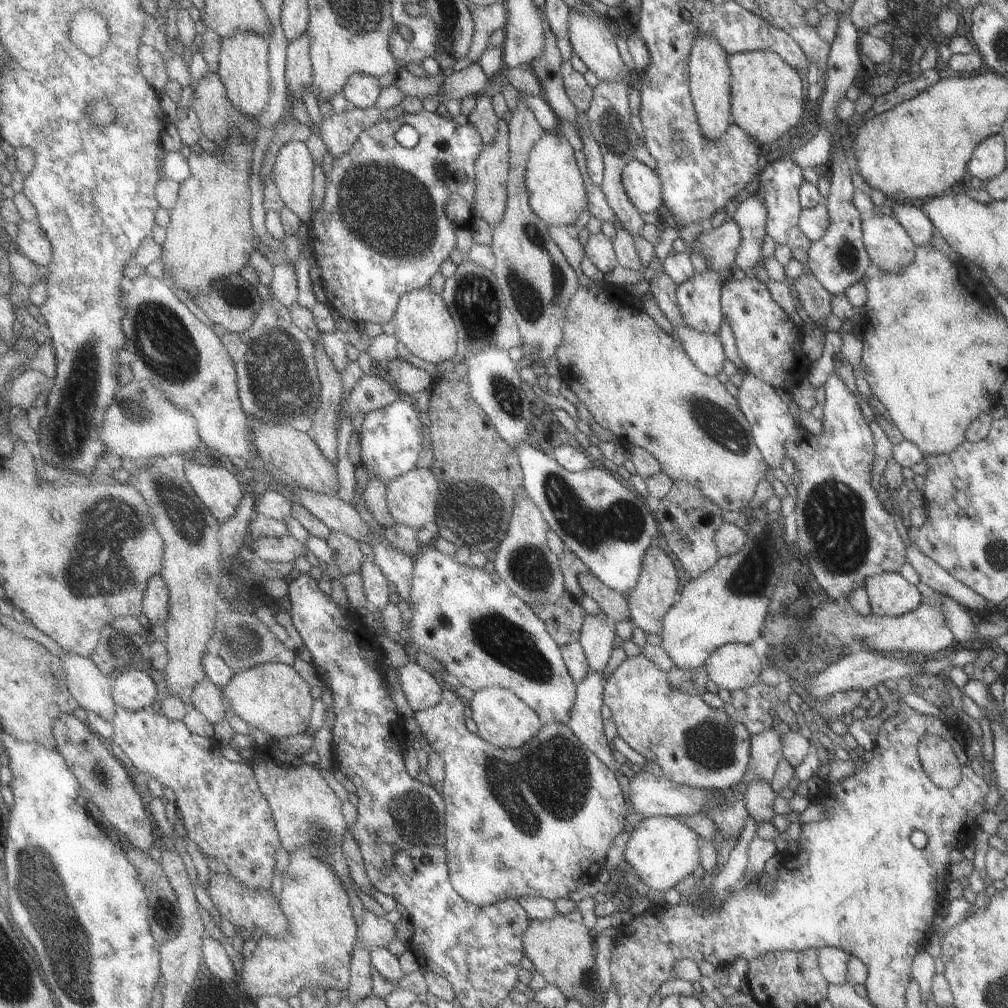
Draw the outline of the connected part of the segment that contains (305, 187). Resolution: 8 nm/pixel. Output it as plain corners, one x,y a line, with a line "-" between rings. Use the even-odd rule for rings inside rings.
290,141
279,152
273,179
286,206
305,223
314,218
314,170
316,158
306,141

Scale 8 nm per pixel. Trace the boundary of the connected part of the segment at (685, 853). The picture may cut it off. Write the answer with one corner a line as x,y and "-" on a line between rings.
654,815
644,819
629,832
630,838
624,851
625,865
636,877
637,891
662,891
693,874
701,864
701,836
678,817

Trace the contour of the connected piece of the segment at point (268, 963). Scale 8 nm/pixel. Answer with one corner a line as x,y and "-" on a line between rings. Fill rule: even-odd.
308,847
290,853
290,864
284,875
284,891
280,898
281,907
289,920
289,933
279,939
270,935
259,938
251,958
245,958
244,969
239,972
239,980
244,984
248,996
279,996
290,1000
299,997
305,988
334,988
346,992
353,978
353,952
359,937
359,924
355,916
352,898
337,870
323,861

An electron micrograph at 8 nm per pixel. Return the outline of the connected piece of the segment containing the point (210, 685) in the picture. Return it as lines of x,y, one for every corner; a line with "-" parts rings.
210,677
204,679
194,691
193,704
204,716
216,724
227,718
227,706
223,687

